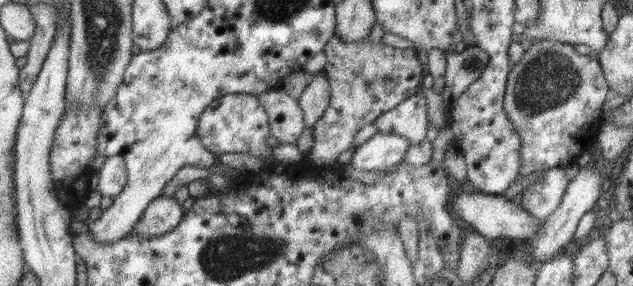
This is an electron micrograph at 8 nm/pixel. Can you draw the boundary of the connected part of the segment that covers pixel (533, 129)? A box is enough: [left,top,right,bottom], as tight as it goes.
[503,39,609,176]

